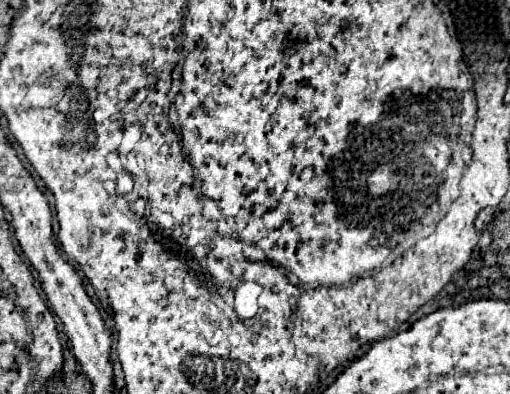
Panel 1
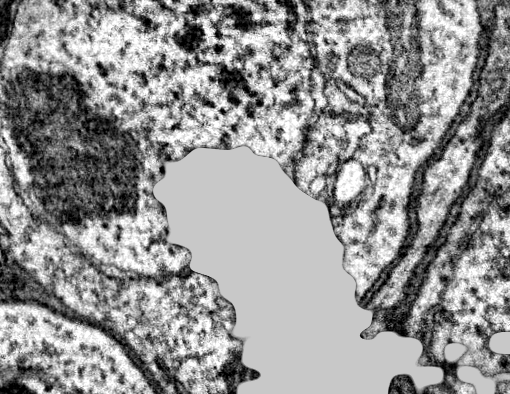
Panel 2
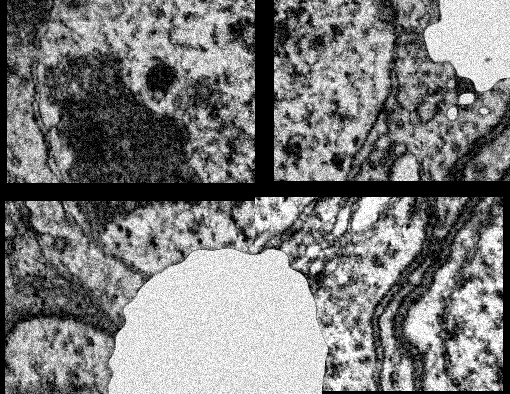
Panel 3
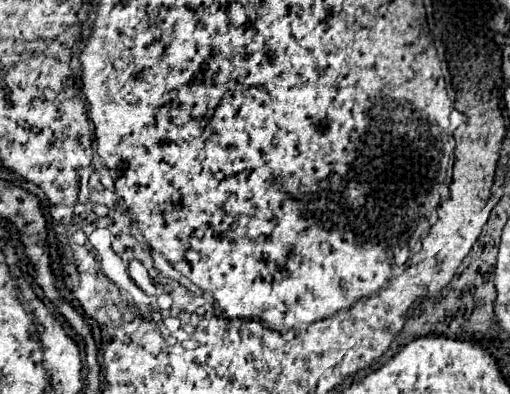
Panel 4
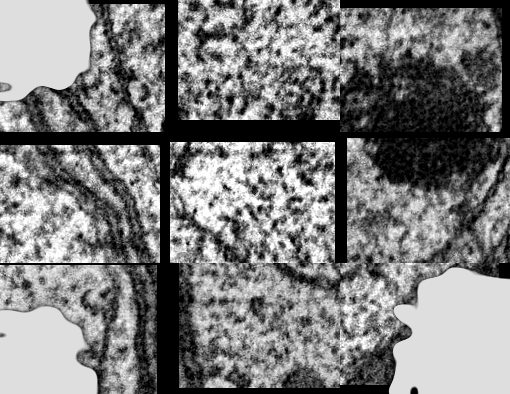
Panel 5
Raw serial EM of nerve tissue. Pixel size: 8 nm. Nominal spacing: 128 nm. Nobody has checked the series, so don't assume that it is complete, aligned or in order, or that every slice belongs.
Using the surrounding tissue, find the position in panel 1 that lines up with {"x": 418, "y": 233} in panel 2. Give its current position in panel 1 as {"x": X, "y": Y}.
{"x": 59, "y": 250}

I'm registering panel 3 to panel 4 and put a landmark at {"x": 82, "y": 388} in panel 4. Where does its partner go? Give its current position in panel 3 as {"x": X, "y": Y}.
{"x": 390, "y": 345}

